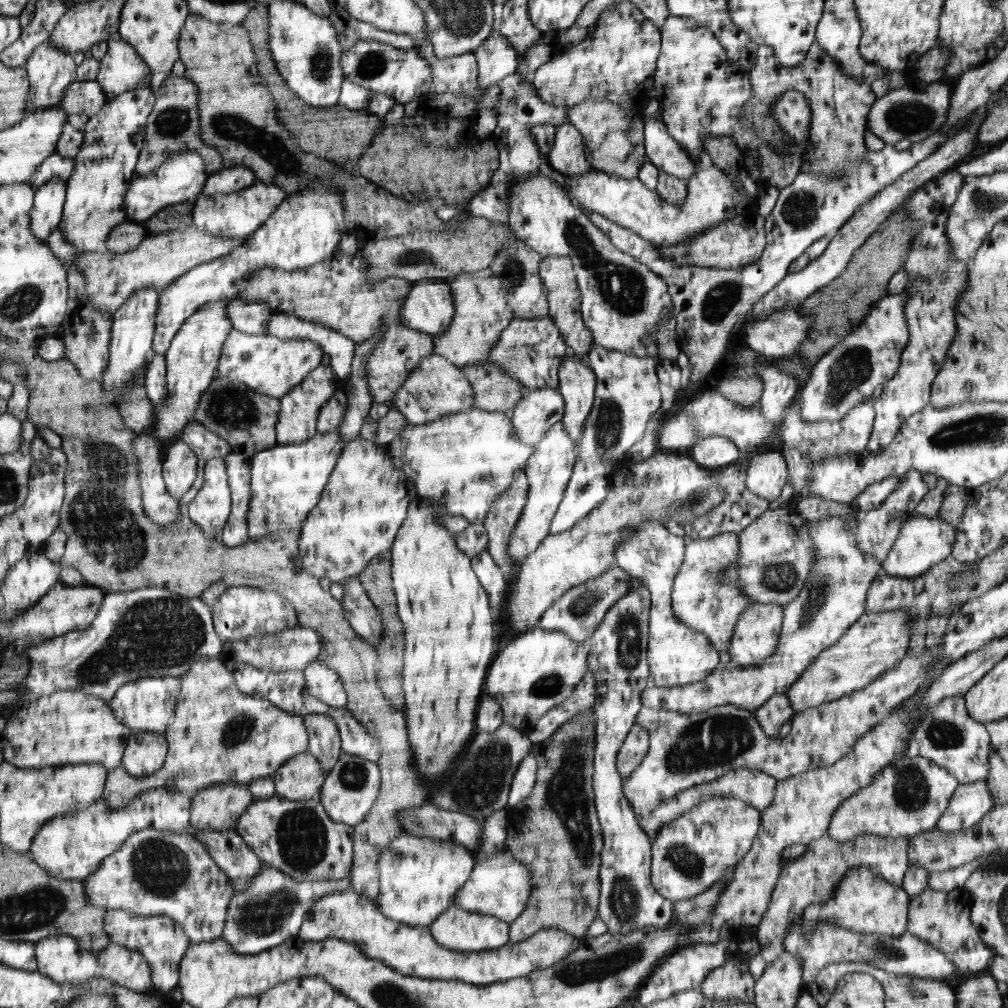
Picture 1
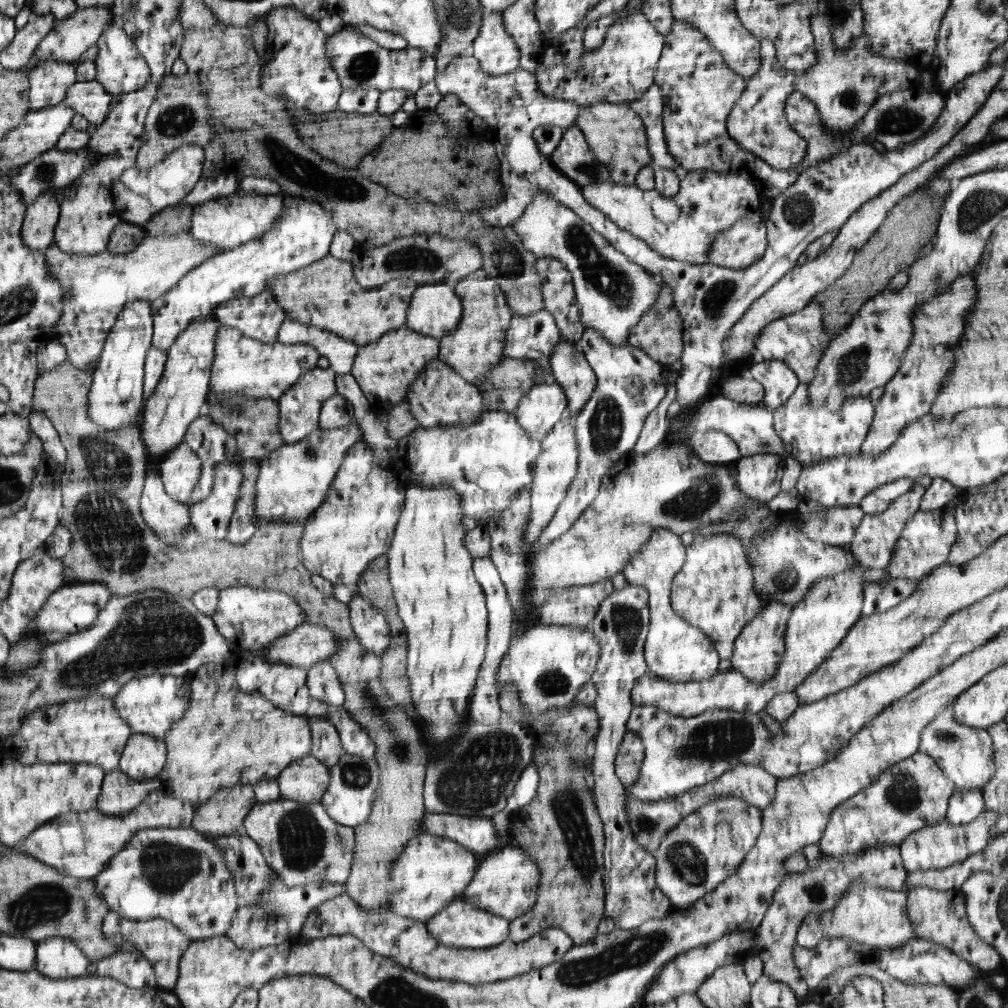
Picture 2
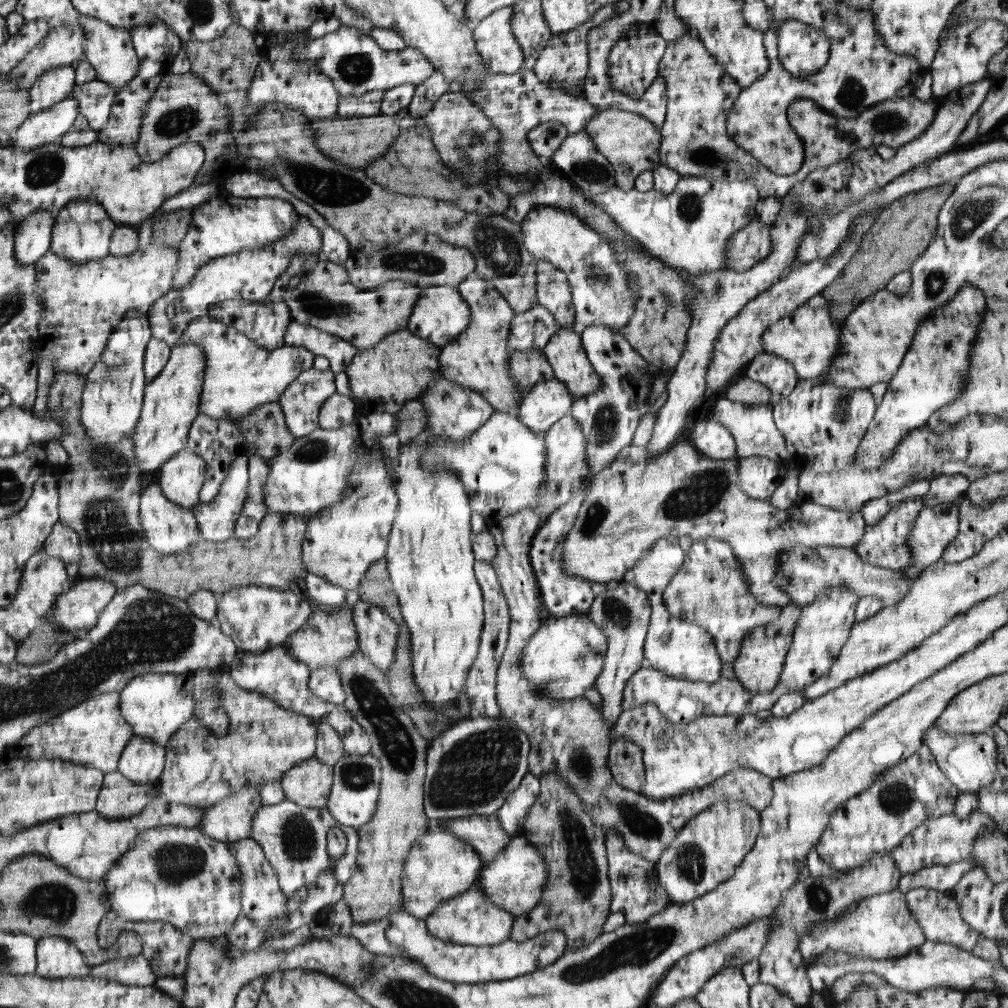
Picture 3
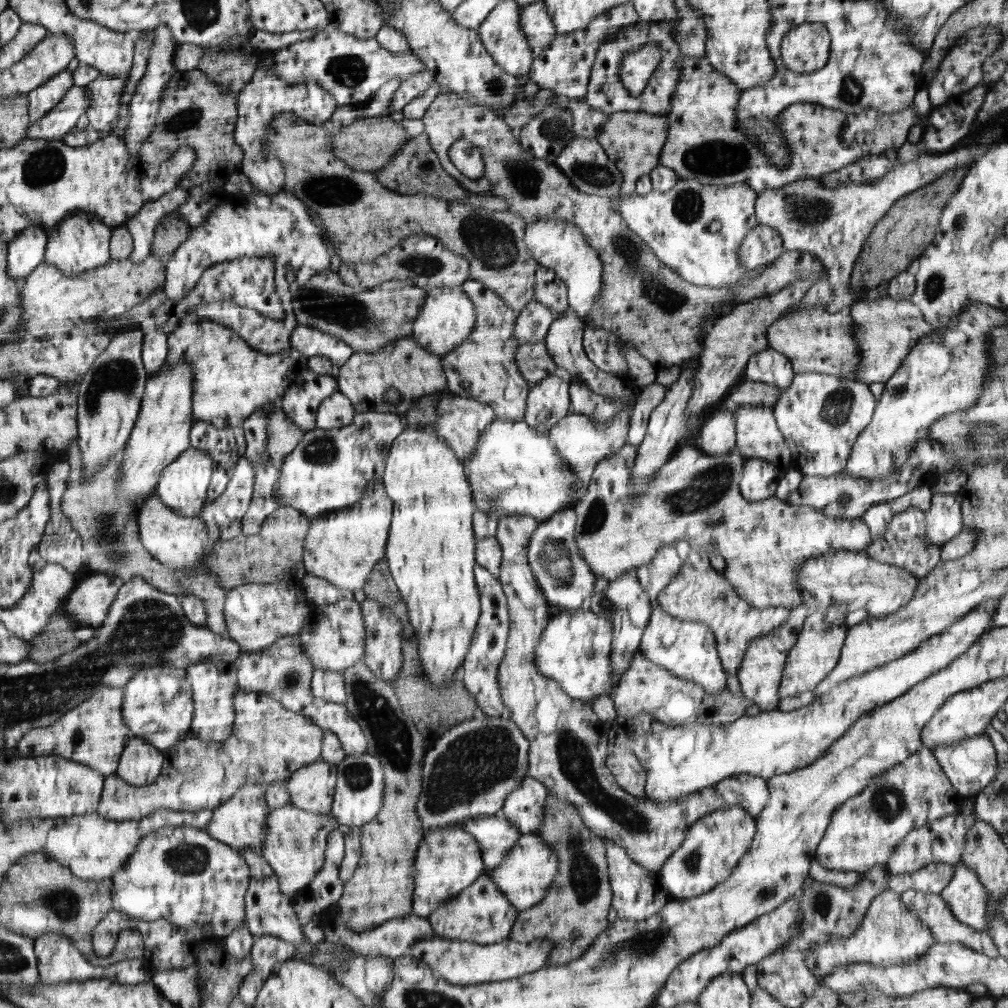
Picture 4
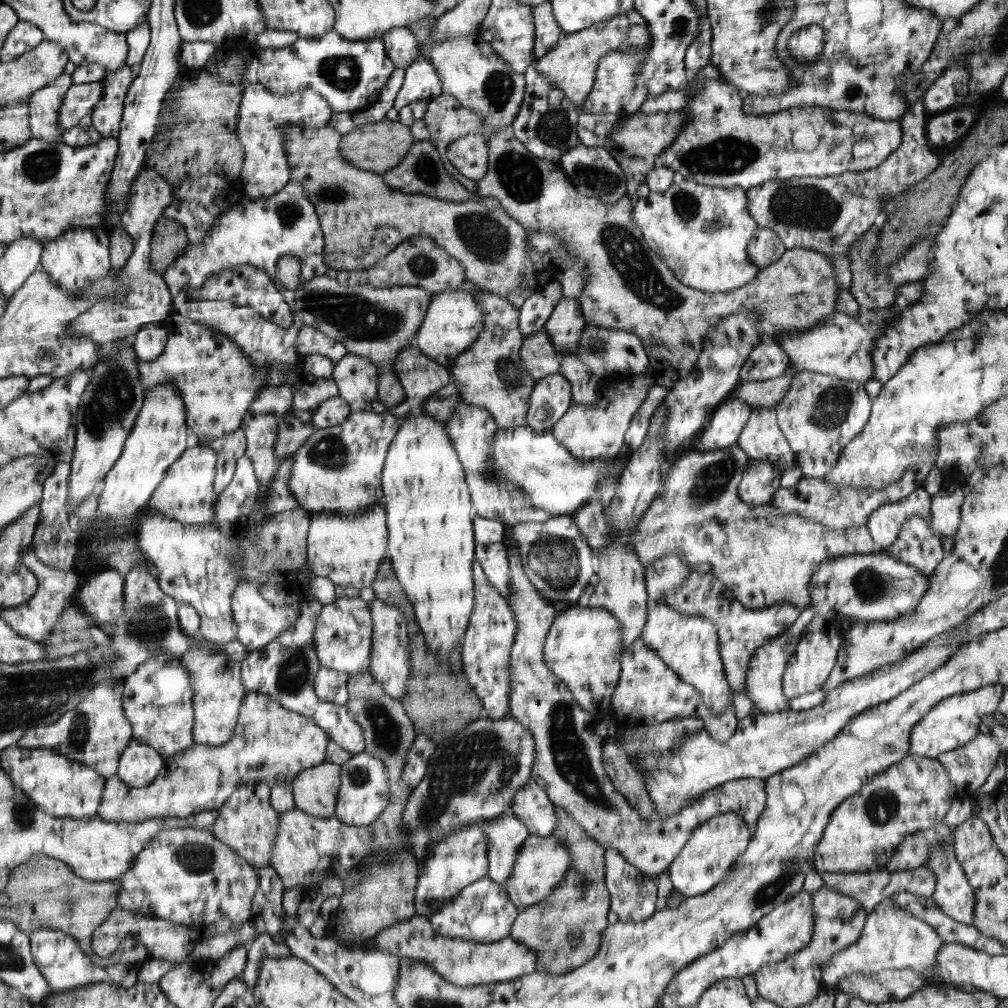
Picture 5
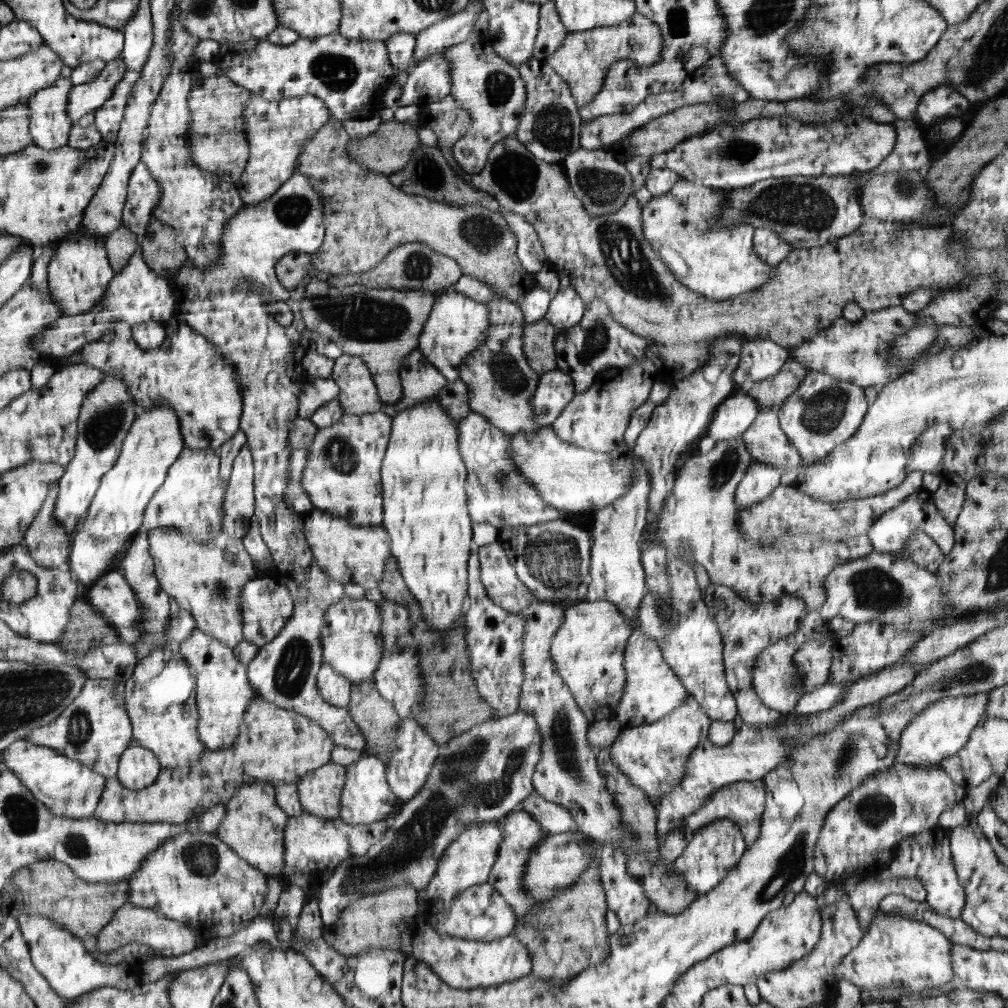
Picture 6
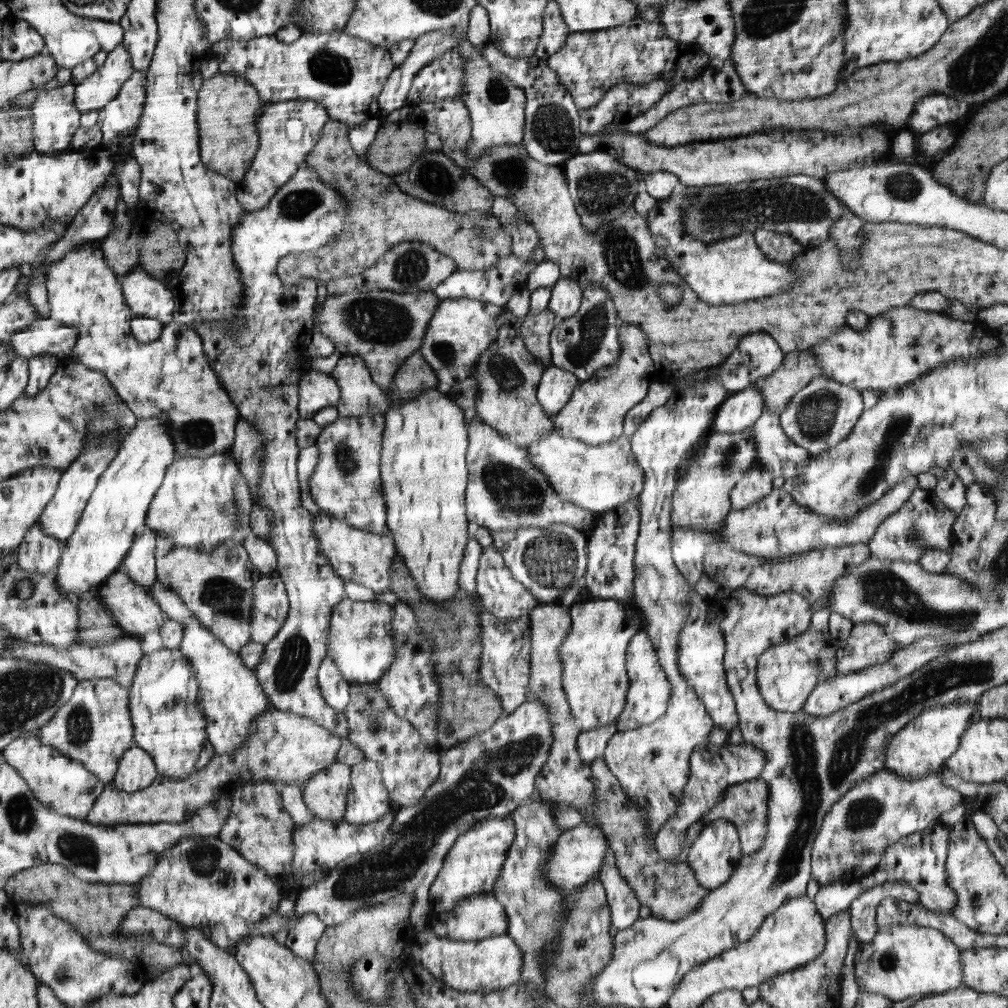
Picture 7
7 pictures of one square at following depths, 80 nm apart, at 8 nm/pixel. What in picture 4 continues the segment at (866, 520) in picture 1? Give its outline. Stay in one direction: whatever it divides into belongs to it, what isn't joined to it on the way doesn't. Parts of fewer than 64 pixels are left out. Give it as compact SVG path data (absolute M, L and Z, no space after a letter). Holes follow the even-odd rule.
M909 507L905 511L893 514L886 525L885 532L880 536L872 536L871 542L863 552L877 562L903 568L918 579L927 575L940 559L940 546L926 543L924 512L916 507Z

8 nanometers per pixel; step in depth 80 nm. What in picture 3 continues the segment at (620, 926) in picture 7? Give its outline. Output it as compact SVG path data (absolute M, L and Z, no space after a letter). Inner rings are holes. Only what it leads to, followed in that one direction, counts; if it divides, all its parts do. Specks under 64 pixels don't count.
M604 831L604 856L607 858L608 881L612 884L612 911L621 913L627 924L640 923L664 909L670 898L656 880L655 863L641 859L625 846L625 841L617 831Z

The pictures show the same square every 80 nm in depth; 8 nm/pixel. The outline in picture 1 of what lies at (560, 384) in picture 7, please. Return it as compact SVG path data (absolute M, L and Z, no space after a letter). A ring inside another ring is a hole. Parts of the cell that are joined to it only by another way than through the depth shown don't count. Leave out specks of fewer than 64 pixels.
M540 388L525 391L508 417L518 441L535 446L548 428L561 420L563 413L564 400L559 389Z

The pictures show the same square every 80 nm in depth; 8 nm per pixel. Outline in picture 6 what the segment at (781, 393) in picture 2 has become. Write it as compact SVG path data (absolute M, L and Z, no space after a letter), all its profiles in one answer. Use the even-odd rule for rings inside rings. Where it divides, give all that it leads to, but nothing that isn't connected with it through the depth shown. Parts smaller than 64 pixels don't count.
M746 338L746 341L741 344L737 368L733 370L733 383L736 391L747 390L751 384L775 376L781 370L781 366L785 364L787 358L788 352L769 340Z

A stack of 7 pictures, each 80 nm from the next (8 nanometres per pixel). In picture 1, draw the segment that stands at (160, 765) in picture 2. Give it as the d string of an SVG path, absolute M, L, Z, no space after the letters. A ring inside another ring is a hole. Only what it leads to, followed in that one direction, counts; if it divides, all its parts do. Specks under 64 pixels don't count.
M133 731L133 734L128 736L128 744L120 758L120 766L131 776L149 776L163 766L167 750L168 743L163 732Z

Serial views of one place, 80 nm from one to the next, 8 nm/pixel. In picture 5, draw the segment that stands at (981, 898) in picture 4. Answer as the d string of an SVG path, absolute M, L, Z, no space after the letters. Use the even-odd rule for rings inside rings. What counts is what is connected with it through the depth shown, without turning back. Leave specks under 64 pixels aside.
M941 844L939 850L929 854L928 866L935 875L935 888L931 899L949 917L957 922L972 925L973 890L965 872L954 858L952 844Z

